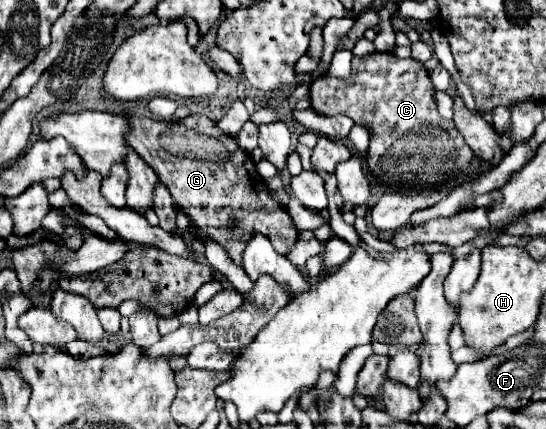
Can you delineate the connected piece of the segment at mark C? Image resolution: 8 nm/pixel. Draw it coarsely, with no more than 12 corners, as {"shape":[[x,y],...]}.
{"shape":[[352,58],[310,104],[368,128],[366,164],[388,186],[436,188],[474,154],[438,114],[422,62]]}

